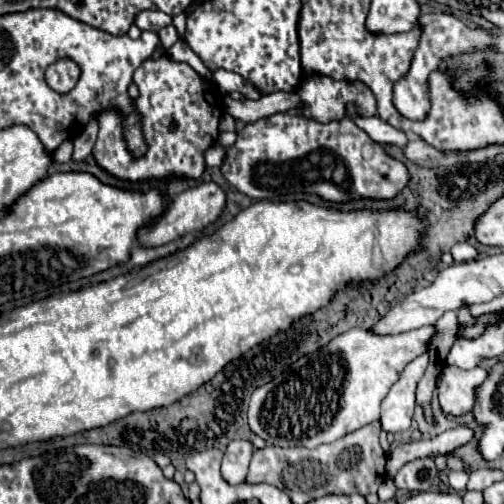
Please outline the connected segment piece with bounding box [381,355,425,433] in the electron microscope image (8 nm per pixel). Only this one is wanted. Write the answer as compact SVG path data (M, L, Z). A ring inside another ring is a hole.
M423 355L413 359L381 403L381 425L389 433L407 431L415 409L415 389L423 377Z

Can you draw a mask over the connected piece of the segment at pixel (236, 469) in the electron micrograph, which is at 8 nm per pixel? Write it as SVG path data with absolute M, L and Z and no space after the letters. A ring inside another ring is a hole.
M231 441L225 449L225 457L221 463L223 479L231 485L243 483L247 477L251 455L253 455L253 443L251 441Z

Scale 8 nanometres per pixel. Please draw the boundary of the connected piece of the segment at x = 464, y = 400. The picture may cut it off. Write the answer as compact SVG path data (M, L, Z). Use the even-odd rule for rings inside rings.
M447 365L439 377L437 391L441 409L447 415L463 415L469 413L475 399L475 387L483 383L487 377L487 369L475 367L471 371L463 371L459 367Z

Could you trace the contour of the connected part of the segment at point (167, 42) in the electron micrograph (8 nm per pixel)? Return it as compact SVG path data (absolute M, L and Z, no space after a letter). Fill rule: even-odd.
M161 29L159 31L159 39L161 39L161 45L155 49L155 53L153 53L153 57L157 59L159 55L163 55L175 41L179 41L179 35L177 35L177 31L175 29Z

